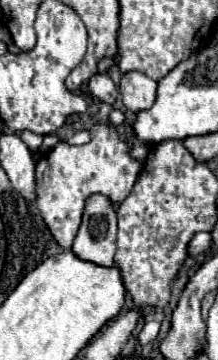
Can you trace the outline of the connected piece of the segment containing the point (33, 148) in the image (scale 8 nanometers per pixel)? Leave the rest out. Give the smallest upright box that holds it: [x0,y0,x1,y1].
[20,131,42,153]

